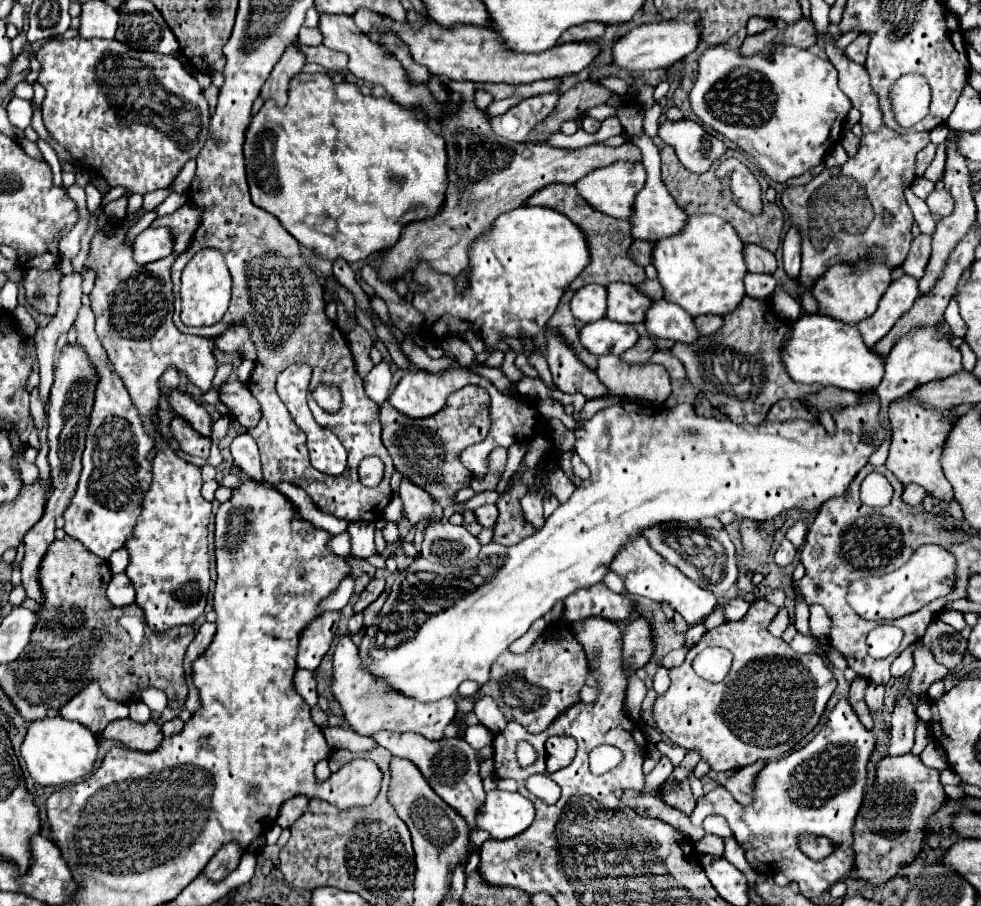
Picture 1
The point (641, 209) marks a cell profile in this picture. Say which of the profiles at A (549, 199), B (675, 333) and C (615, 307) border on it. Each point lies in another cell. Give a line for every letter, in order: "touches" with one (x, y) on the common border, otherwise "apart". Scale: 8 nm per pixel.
A: touches (629, 230)
B: apart
C: apart

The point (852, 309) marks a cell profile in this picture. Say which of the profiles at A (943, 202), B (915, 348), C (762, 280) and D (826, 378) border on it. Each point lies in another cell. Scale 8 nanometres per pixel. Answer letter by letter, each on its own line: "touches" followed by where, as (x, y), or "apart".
A: apart
B: apart
C: apart
D: touches (835, 319)

